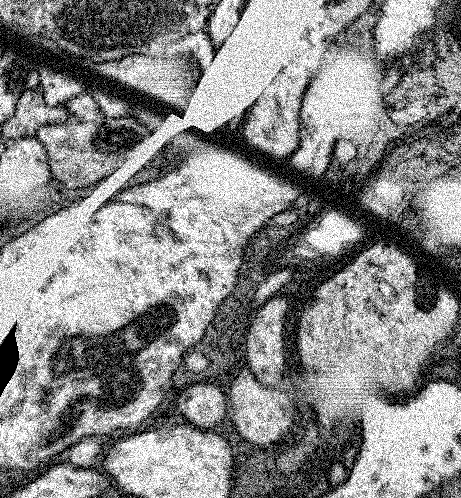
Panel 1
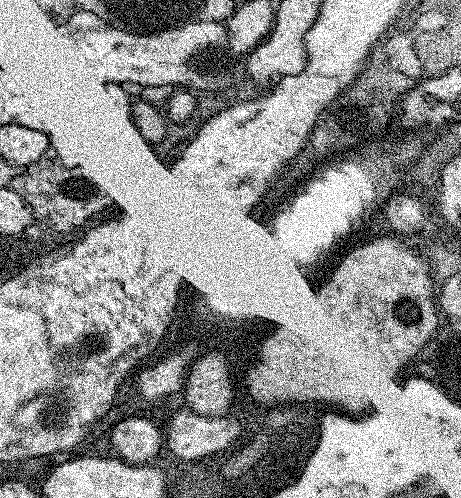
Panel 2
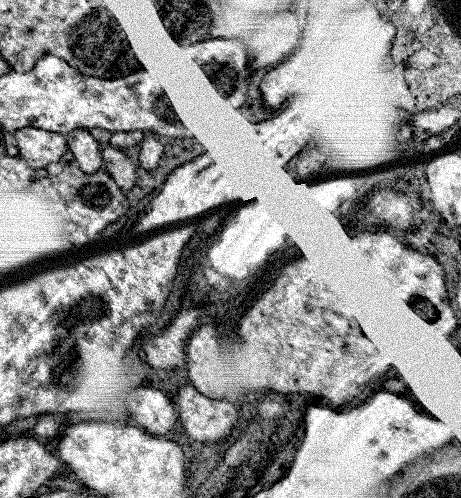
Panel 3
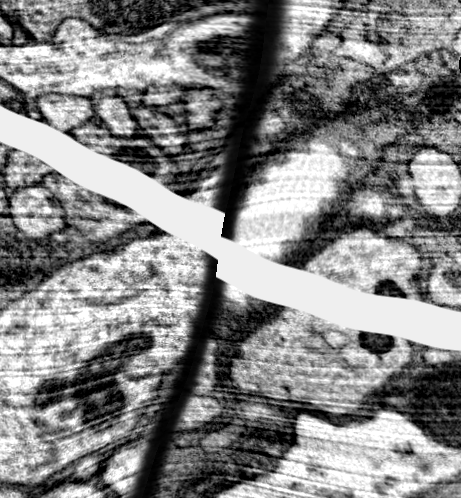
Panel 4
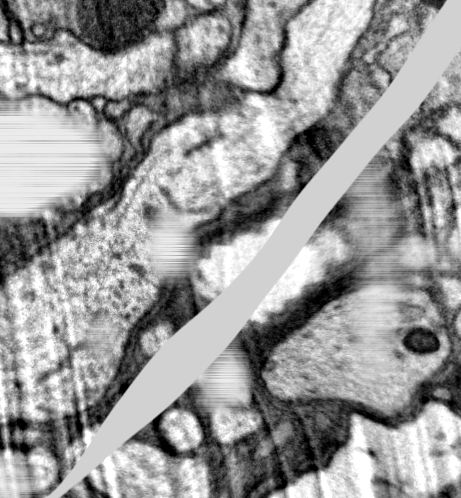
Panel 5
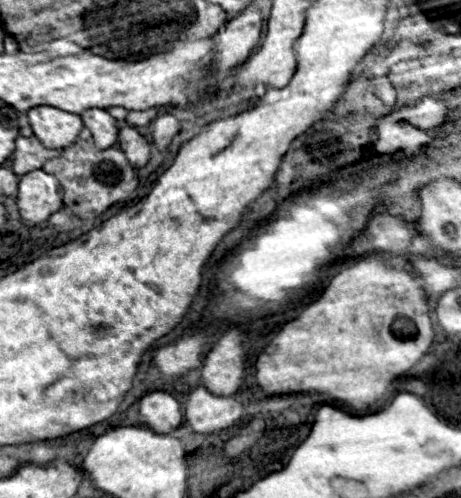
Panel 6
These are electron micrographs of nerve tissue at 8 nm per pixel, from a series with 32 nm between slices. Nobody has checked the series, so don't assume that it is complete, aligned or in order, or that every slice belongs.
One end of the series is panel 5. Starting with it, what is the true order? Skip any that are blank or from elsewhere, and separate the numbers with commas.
5, 6, 2, 3, 4, 1

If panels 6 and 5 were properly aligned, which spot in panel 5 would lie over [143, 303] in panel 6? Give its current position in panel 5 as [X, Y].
[129, 284]

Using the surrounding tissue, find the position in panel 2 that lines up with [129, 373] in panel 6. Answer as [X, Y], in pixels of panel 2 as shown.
[109, 395]

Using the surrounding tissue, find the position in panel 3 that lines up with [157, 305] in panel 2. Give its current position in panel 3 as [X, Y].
[159, 274]

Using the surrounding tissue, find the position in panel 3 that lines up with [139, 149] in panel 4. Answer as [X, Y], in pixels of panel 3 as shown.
[101, 183]

